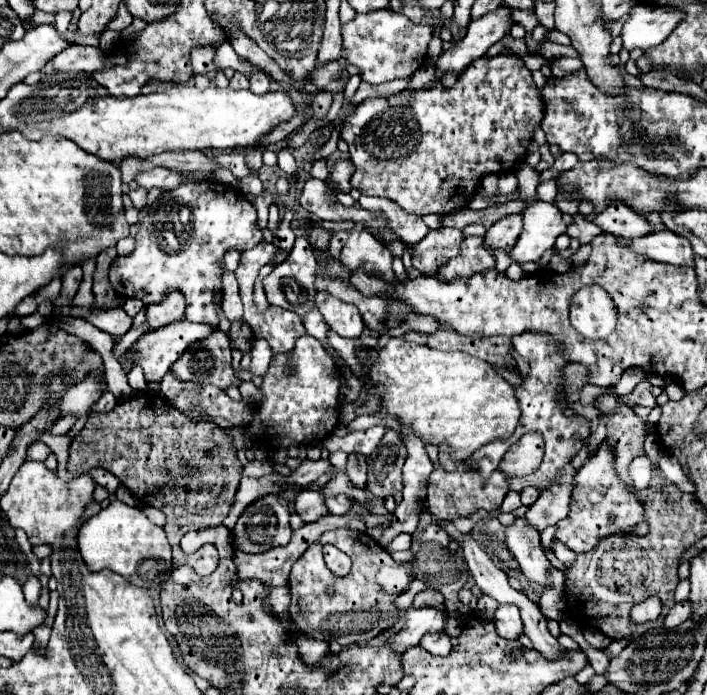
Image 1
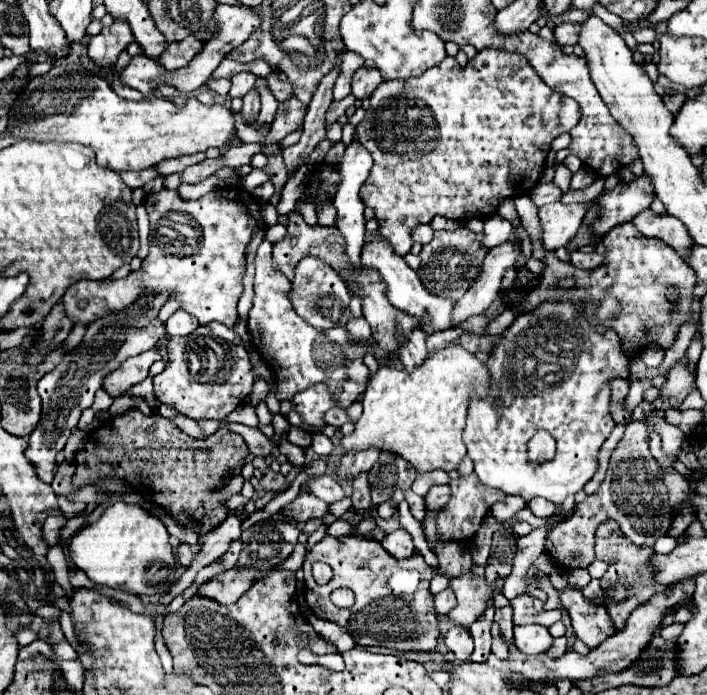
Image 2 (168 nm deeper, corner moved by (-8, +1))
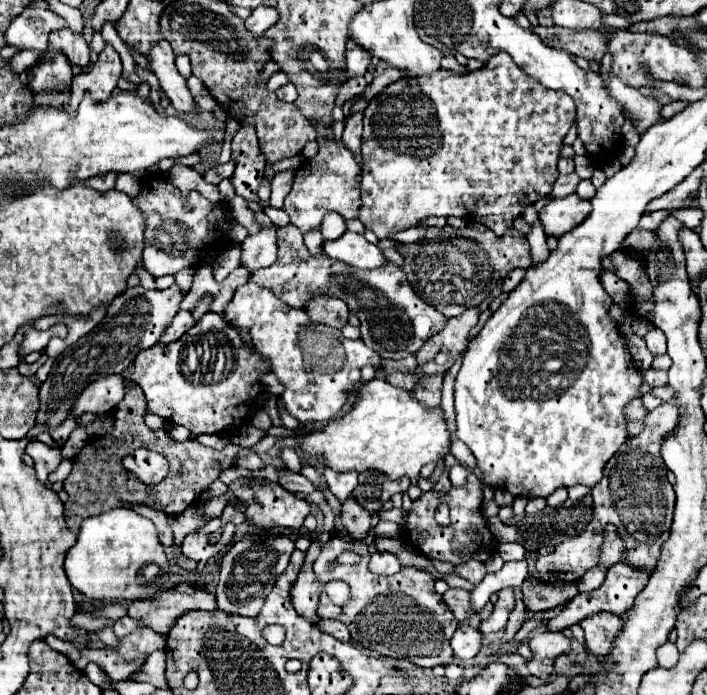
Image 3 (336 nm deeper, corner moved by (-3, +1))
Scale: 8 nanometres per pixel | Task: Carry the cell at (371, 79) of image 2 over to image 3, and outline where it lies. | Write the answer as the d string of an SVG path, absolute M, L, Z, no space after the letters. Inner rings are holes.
M379 62L379 64L377 64L377 70L373 72L373 82L365 88L365 92L363 92L361 98L371 100L371 98L373 98L377 92L381 92L385 86L389 86L389 84L401 80L401 78L405 78L403 70L399 70L399 68L395 68L395 66L389 66L387 62Z

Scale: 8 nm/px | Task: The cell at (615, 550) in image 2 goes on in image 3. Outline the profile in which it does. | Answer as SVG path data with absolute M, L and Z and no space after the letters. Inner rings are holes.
M613 526L605 528L605 542L601 548L601 564L603 568L609 568L613 564L617 564L623 556L623 542L617 534L617 530L613 530Z

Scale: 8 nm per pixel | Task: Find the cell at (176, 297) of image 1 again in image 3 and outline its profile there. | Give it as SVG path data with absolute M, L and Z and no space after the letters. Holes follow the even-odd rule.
M179 310L179 314L169 322L169 326L165 326L165 330L161 334L161 342L165 342L165 344L175 342L193 326L195 326L195 318L191 316L191 312Z

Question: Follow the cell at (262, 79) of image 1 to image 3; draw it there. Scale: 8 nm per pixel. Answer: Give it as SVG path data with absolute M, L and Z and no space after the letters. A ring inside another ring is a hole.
M291 82L285 84L283 88L279 88L275 94L277 94L277 98L283 100L283 102L295 102L295 100L297 100L297 90L295 90L295 86L293 86Z

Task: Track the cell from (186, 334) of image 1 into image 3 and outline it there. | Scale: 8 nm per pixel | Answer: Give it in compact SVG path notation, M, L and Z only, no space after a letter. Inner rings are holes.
M113 374L113 376L101 376L99 380L91 382L75 400L73 408L69 410L71 418L81 418L83 414L107 414L117 406L117 402L125 394L125 384L129 380Z

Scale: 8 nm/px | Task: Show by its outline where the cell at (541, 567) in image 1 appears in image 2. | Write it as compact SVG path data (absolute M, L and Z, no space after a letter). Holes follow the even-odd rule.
M568 584L558 596L560 596L562 606L570 614L576 636L588 648L598 646L598 642L604 642L608 636L616 632L614 624L610 622L610 616L606 614L606 608L600 604L588 602L578 588L572 588Z

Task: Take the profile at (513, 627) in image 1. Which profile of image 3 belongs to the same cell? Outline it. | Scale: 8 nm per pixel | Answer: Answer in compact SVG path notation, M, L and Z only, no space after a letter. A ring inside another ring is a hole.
M535 632L529 640L529 648L533 650L533 656L537 660L541 658L549 658L555 660L561 654L569 654L571 652L571 642L567 636L559 634L559 632Z

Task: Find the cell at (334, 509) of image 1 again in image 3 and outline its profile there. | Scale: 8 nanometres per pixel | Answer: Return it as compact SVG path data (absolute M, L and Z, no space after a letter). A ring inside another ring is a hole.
M281 468L279 470L279 484L287 490L287 492L293 492L293 494L313 494L315 492L315 486L301 474L293 474L289 472L287 468Z

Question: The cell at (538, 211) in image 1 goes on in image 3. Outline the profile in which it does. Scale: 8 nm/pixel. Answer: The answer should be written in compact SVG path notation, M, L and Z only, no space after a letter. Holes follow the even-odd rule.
M569 194L565 198L551 198L539 212L539 218L543 222L545 232L559 238L561 234L579 226L589 216L589 212L589 200L583 200L577 194Z

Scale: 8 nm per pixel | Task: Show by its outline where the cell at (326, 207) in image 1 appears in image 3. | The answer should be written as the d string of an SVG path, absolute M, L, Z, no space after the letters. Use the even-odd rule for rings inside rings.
M337 212L325 214L323 224L321 224L321 234L325 240L341 238L345 232L347 232L347 224L345 224L345 218L341 218L341 214L337 214Z

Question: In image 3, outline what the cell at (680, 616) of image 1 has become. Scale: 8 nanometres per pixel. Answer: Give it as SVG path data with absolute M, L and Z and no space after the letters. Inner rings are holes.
M665 642L659 650L657 650L657 658L659 658L659 666L661 668L675 668L677 660L679 660L679 652L677 646L673 642Z

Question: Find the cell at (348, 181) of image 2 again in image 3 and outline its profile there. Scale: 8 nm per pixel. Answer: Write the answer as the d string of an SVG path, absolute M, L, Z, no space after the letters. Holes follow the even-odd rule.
M351 112L345 116L343 144L353 152L357 162L361 164L361 132L363 132L363 112Z

